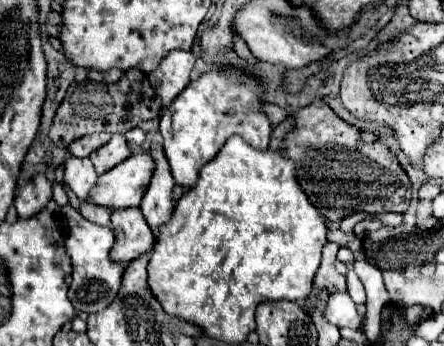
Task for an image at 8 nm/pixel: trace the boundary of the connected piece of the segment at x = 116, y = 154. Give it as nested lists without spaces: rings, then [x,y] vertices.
[[[115,134],[105,146],[101,146],[101,148],[97,148],[97,152],[89,154],[89,158],[99,174],[105,174],[107,170],[115,168],[129,156],[131,156],[131,150],[125,142],[125,136],[121,136],[121,134]]]

